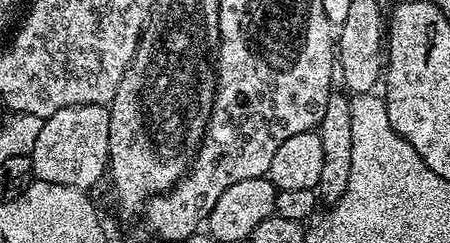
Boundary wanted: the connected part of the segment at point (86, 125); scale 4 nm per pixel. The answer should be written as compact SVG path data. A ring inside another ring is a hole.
M67 105L61 111L57 111L54 115L46 118L41 127L41 135L37 135L37 143L33 143L33 147L30 151L31 159L31 171L32 174L38 180L44 181L45 183L61 183L65 187L77 187L84 191L90 190L90 185L95 185L99 180L104 180L105 174L108 172L109 166L107 164L107 156L109 155L109 119L111 114L107 105Z

